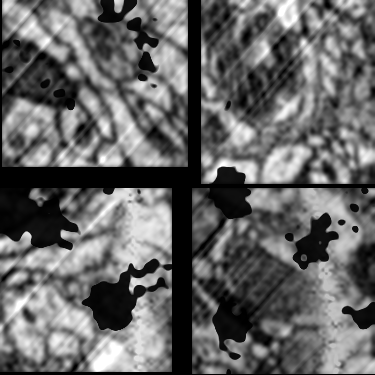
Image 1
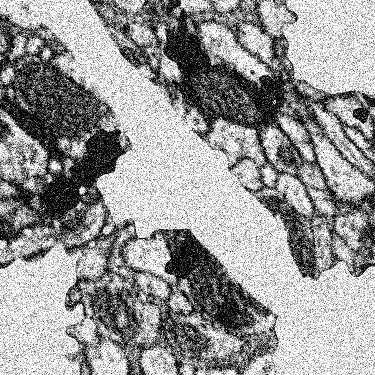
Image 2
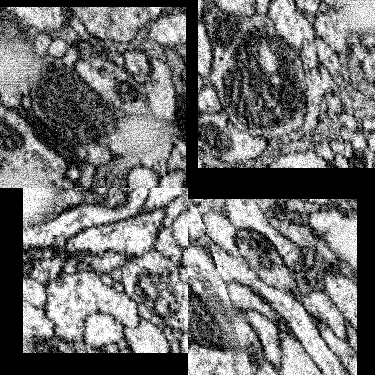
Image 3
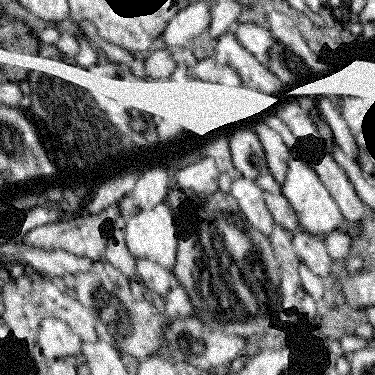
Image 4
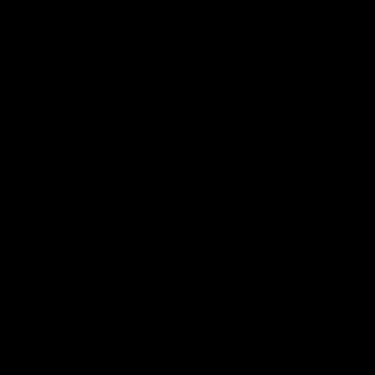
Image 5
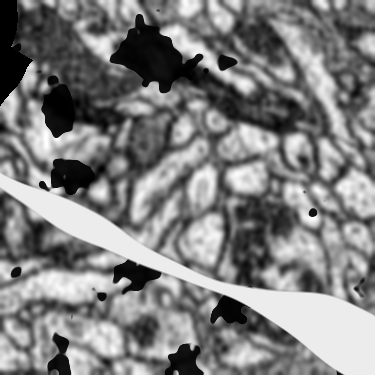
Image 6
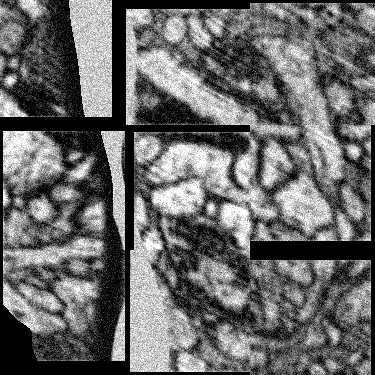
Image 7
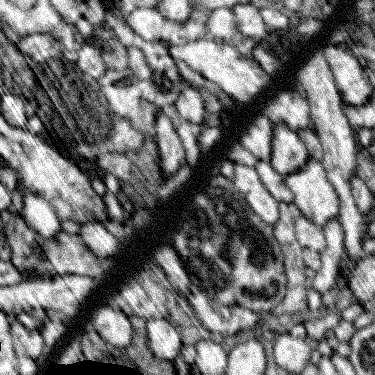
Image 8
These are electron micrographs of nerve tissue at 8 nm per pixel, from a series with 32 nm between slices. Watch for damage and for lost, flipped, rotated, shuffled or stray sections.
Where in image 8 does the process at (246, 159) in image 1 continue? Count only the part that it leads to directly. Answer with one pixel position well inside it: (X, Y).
(212, 359)

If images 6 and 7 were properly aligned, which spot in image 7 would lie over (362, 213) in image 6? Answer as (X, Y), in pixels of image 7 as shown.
(305, 220)

